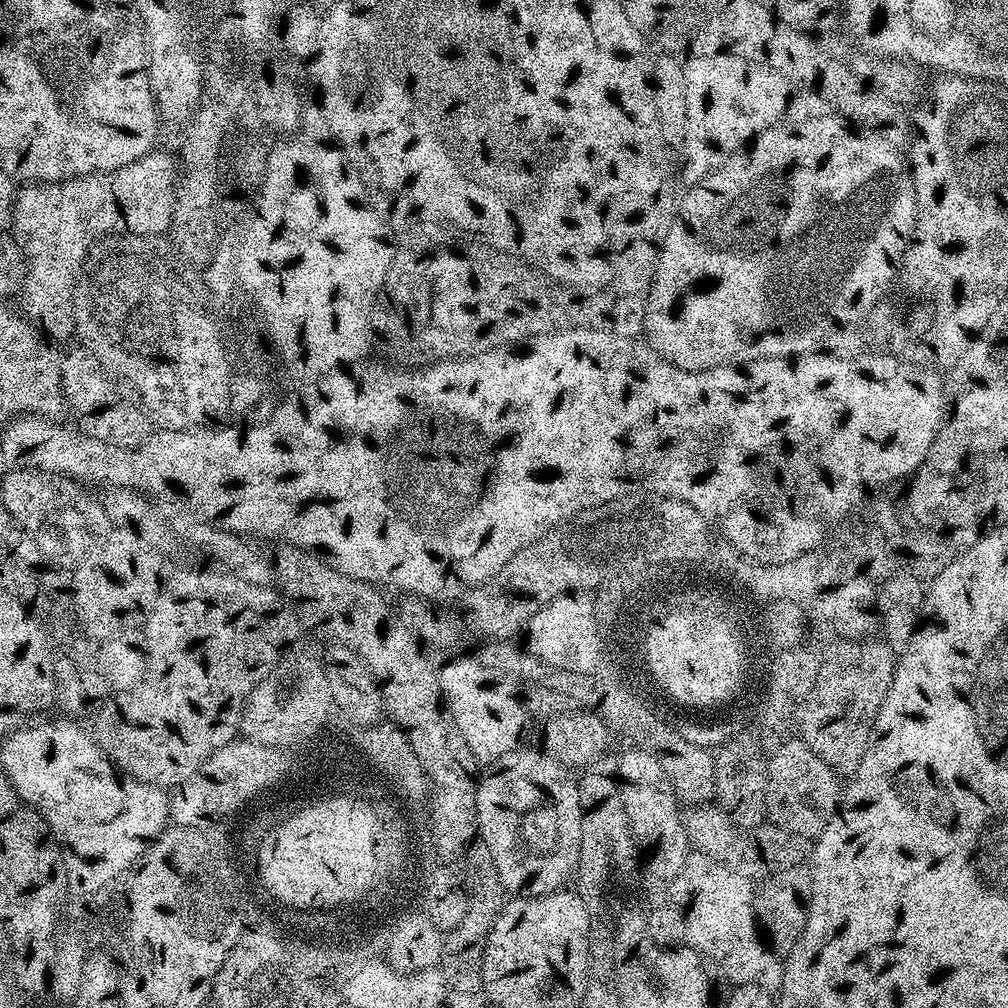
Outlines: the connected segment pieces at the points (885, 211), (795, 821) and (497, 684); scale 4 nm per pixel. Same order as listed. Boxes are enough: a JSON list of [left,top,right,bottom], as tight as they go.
[[643,114,917,372],[766,738,841,841],[438,656,528,761]]

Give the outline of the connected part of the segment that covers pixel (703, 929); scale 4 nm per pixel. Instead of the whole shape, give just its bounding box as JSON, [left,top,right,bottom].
[666,850,784,993]

